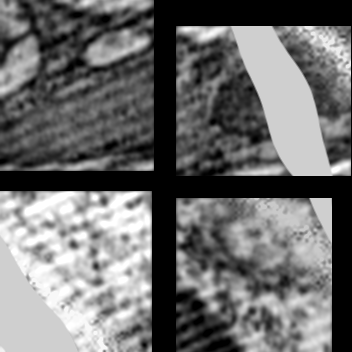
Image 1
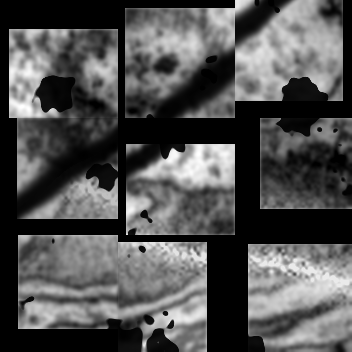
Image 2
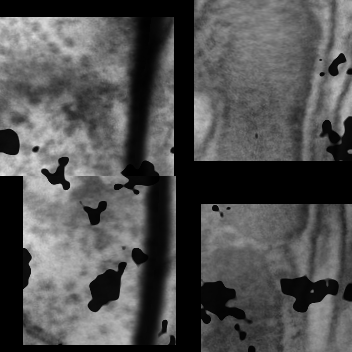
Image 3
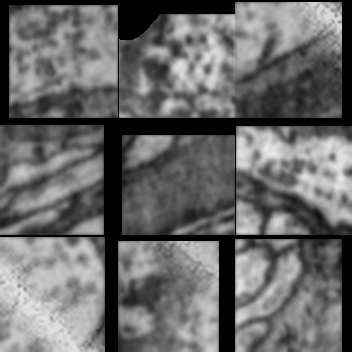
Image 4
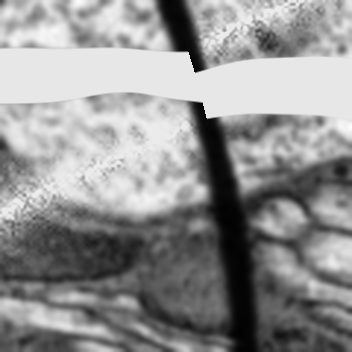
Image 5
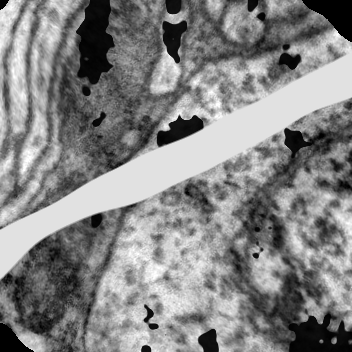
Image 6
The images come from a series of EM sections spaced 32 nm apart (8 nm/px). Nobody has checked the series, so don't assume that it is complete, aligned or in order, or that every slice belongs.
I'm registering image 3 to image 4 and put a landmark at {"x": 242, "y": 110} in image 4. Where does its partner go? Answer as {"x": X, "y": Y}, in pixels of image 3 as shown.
{"x": 231, "y": 252}

